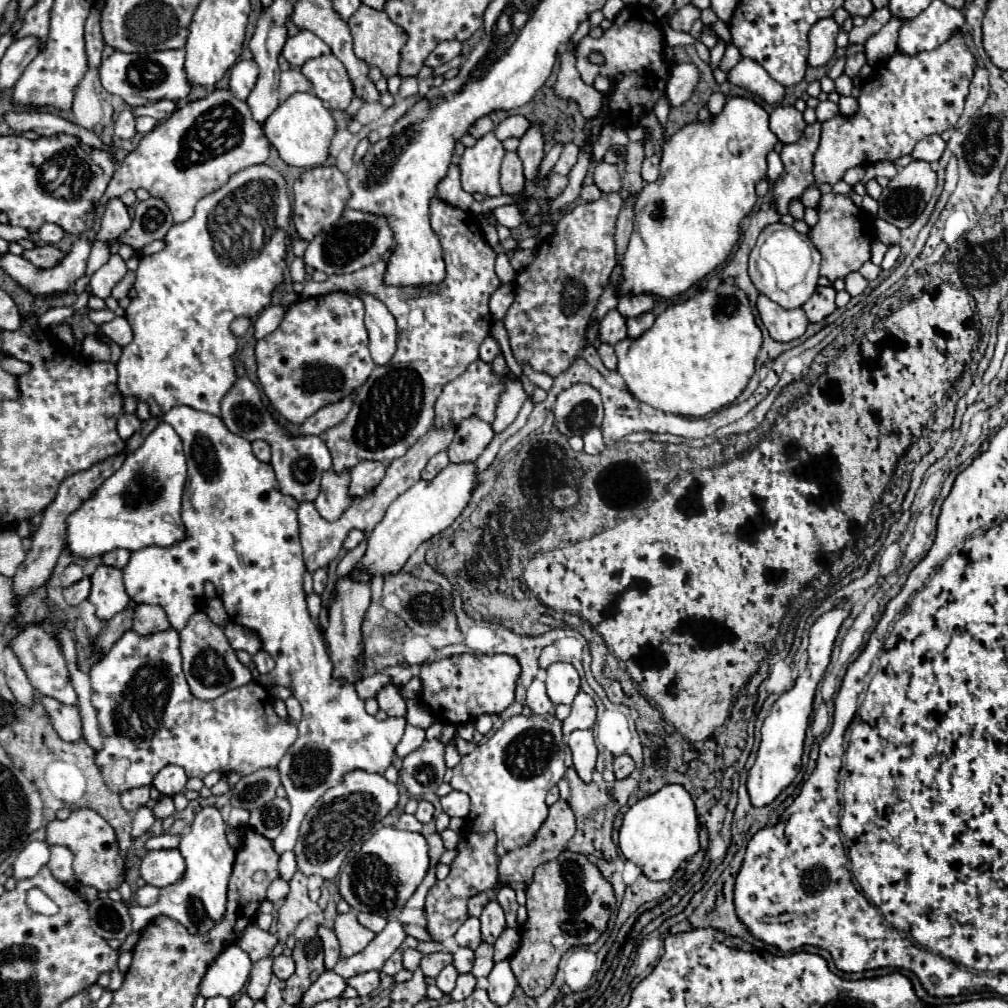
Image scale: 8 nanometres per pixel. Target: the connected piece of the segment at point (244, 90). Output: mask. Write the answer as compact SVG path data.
M241 60L233 66L231 70L231 92L237 96L237 98L243 98L247 100L249 92L253 90L255 82L257 82L257 74L259 74L259 68L253 60Z

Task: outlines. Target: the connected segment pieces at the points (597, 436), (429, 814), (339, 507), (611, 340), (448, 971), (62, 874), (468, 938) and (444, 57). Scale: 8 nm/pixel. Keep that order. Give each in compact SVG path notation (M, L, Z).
M591 428L585 436L583 436L583 440L585 440L585 452L587 454L601 454L603 450L605 450L605 444L603 444L603 434L601 434L601 430L599 428Z
M419 800L419 808L417 808L417 812L415 812L415 818L417 818L419 822L423 822L423 824L431 822L431 820L433 820L433 804L427 802L427 800Z
M327 470L321 478L321 492L315 498L315 508L325 520L335 520L351 504L353 498L347 498L347 478L349 474L335 474Z
M609 310L605 314L605 318L601 320L601 326L599 326L599 336L601 336L601 342L607 342L607 344L615 344L615 342L627 338L625 318L619 314L619 310Z
M447 964L447 966L439 972L439 976L437 976L437 988L439 988L443 994L451 994L451 990L455 988L457 976L459 976L457 968L455 968L453 964Z
M51 846L51 858L47 862L47 868L51 870L51 874L55 874L57 880L61 880L69 886L75 886L77 880L73 876L71 864L73 864L71 850L67 850L65 846Z
M467 918L463 922L463 926L457 930L455 940L459 946L467 946L471 950L475 950L481 942L481 930L479 930L479 918Z
M447 40L447 42L441 42L431 54L429 58L425 60L427 66L441 66L441 64L447 64L451 58L455 58L457 54L461 52L461 42L459 40Z

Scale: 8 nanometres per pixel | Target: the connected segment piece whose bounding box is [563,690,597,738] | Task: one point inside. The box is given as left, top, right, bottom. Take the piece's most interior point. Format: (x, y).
(582, 716)

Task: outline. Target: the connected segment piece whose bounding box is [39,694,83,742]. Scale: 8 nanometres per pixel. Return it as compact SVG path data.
M39 694L39 700L45 706L45 710L47 710L49 718L51 718L53 728L57 730L57 734L63 740L73 742L73 740L79 740L83 736L81 718L79 718L77 706L63 704L63 702L59 702L59 700L51 698L51 696L45 696L45 694Z

